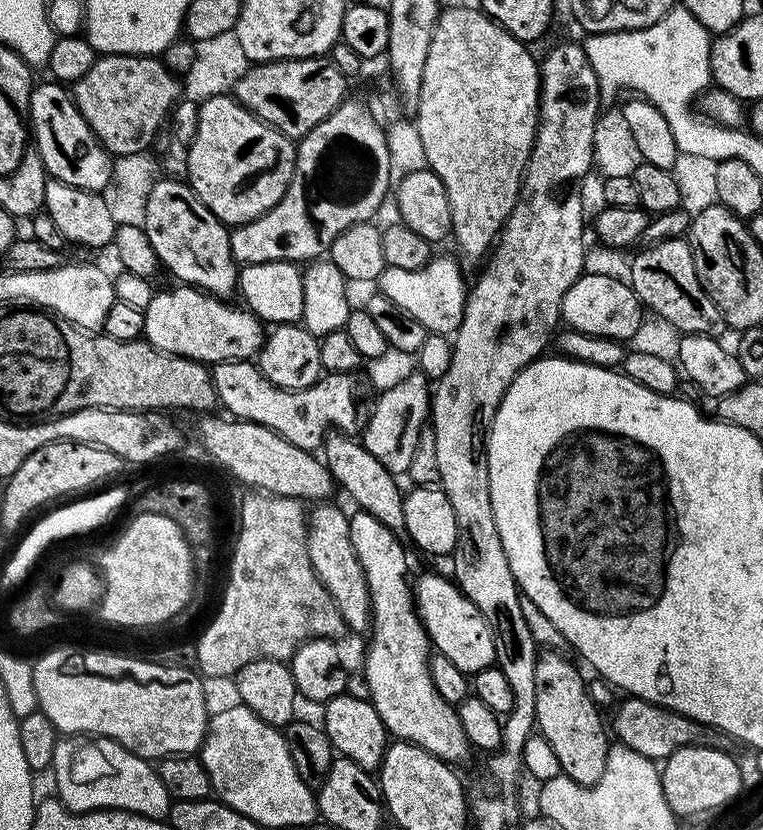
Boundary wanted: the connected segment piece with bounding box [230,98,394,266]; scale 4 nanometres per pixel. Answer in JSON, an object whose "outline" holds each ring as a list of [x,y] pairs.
{"outline":[[[345,98],[330,115],[318,122],[318,126],[314,126],[314,130],[310,130],[310,134],[299,137],[296,169],[284,197],[257,220],[231,229],[232,256],[240,266],[275,260],[315,261],[331,249],[347,228],[355,224],[367,224],[375,217],[384,200],[389,197],[393,182],[387,131],[365,101],[363,104],[360,100]]]}

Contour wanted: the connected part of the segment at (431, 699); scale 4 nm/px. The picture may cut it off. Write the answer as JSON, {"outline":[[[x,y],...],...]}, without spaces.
{"outline":[[[353,511],[348,525],[350,542],[360,559],[372,603],[372,641],[368,644],[362,669],[368,699],[396,740],[416,744],[445,762],[464,760],[470,753],[470,745],[462,731],[462,722],[458,722],[456,708],[438,694],[430,678],[428,631],[420,620],[410,580],[408,584],[408,556],[400,545],[401,537],[382,526],[382,522],[369,512]]]}

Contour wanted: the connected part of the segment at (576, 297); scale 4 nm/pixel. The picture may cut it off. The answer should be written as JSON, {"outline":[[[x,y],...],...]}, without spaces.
{"outline":[[[591,272],[580,276],[578,282],[566,290],[560,311],[563,323],[573,332],[598,334],[602,338],[614,338],[621,342],[631,341],[646,313],[636,291],[632,289],[631,283],[624,281],[623,284],[612,276]]]}

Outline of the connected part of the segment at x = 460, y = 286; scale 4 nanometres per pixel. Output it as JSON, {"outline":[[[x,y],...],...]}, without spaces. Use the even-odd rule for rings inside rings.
{"outline":[[[433,255],[428,264],[418,270],[385,267],[378,281],[378,290],[383,296],[390,298],[394,306],[402,306],[406,314],[418,318],[418,322],[422,322],[429,334],[451,337],[462,322],[464,302],[470,291],[469,285],[464,285],[465,273],[462,271],[461,261],[455,255],[452,256]]]}

